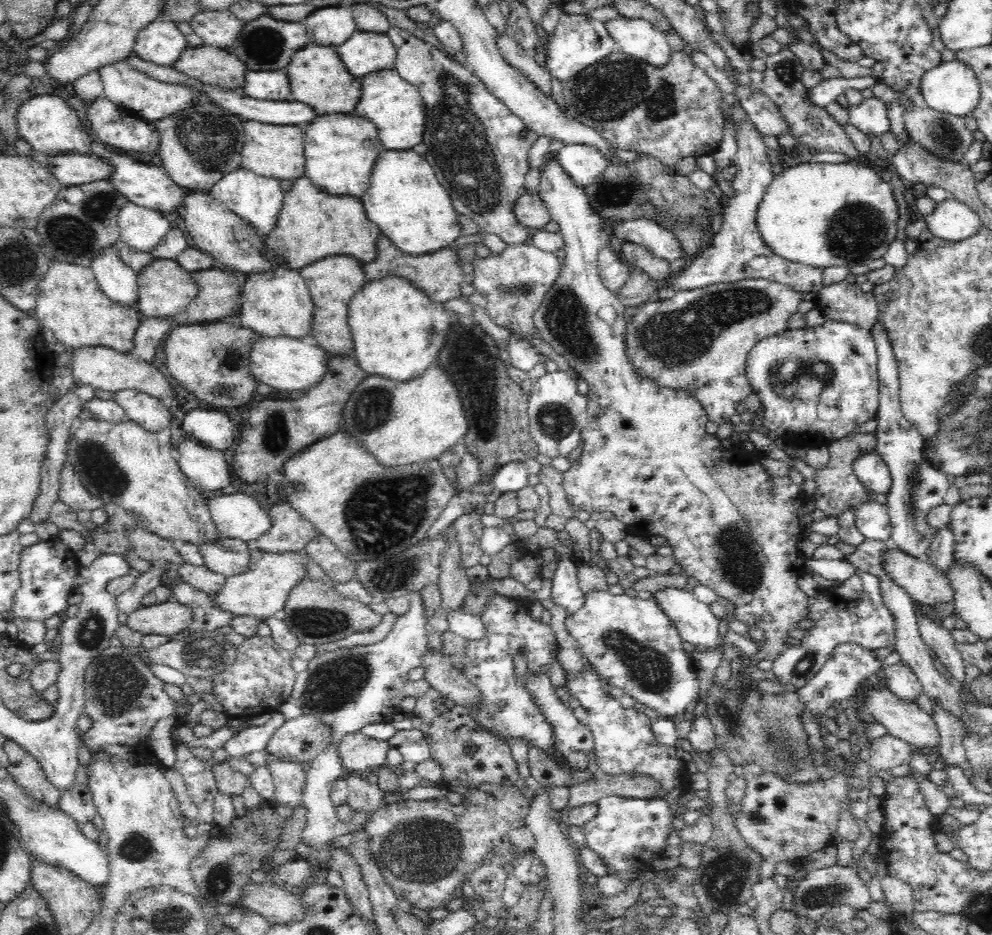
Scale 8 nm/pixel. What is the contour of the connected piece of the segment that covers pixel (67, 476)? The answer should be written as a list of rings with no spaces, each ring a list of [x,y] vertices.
[[[68,460],[64,461],[59,479],[59,500],[71,506],[76,512],[91,511],[104,506],[105,502],[100,497],[92,496],[92,493],[85,489],[80,477],[76,476],[76,469],[72,468]]]

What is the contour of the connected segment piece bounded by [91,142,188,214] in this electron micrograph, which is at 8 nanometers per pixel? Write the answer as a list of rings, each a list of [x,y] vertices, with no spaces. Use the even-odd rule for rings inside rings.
[[[96,142],[92,144],[91,153],[106,159],[108,164],[112,165],[112,174],[108,176],[109,184],[112,184],[112,188],[116,189],[116,192],[120,193],[129,202],[164,214],[179,211],[181,200],[185,198],[188,191],[180,185],[173,184],[172,178],[163,168],[153,163],[145,163],[143,160],[136,161],[128,155],[115,154],[108,150],[106,146],[96,144]]]

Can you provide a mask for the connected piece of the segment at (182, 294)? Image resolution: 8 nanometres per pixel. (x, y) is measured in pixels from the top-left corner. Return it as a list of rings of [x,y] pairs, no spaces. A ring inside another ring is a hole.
[[[152,258],[145,268],[137,274],[139,297],[138,310],[143,318],[161,318],[173,320],[177,314],[183,313],[195,299],[198,286],[192,281],[191,273],[184,270],[175,259]]]

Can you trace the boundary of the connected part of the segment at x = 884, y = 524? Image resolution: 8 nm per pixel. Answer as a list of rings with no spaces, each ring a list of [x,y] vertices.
[[[871,501],[855,510],[856,526],[864,538],[886,541],[891,536],[891,520],[885,505]]]

